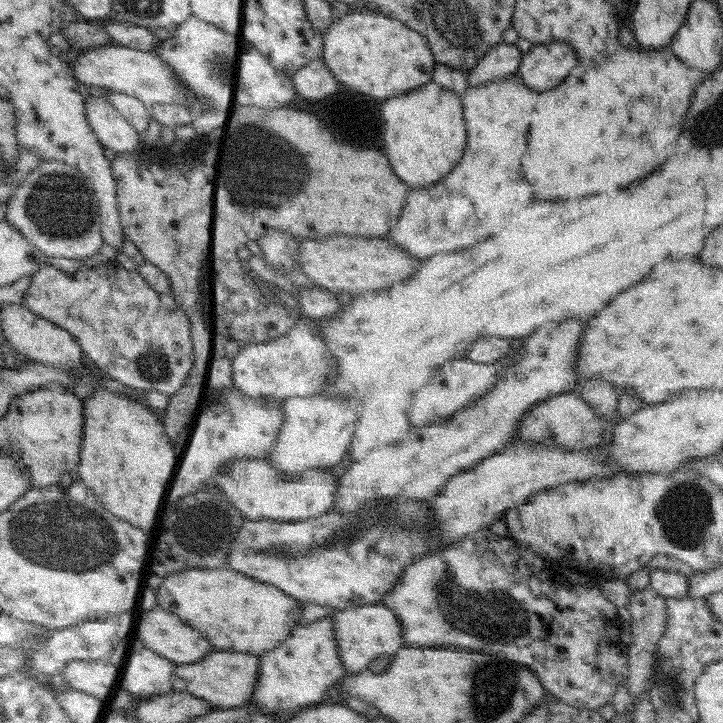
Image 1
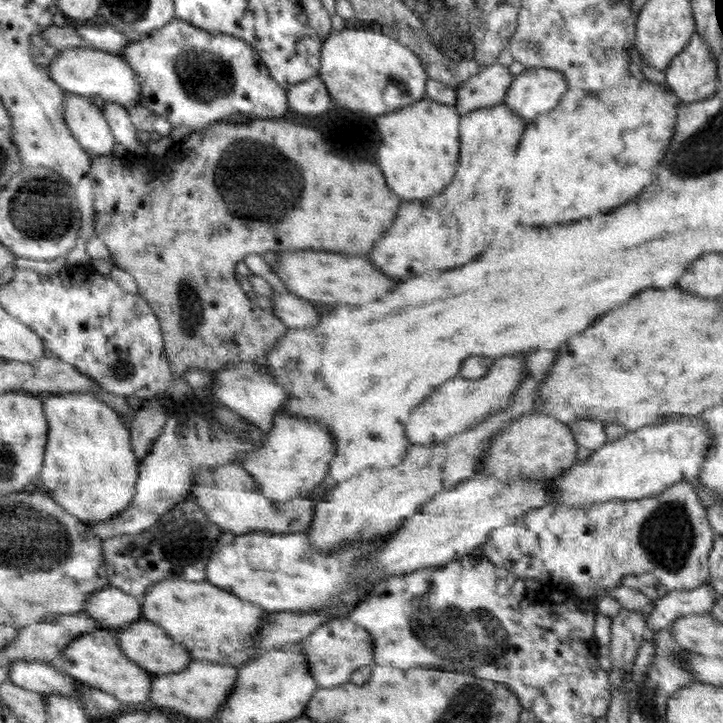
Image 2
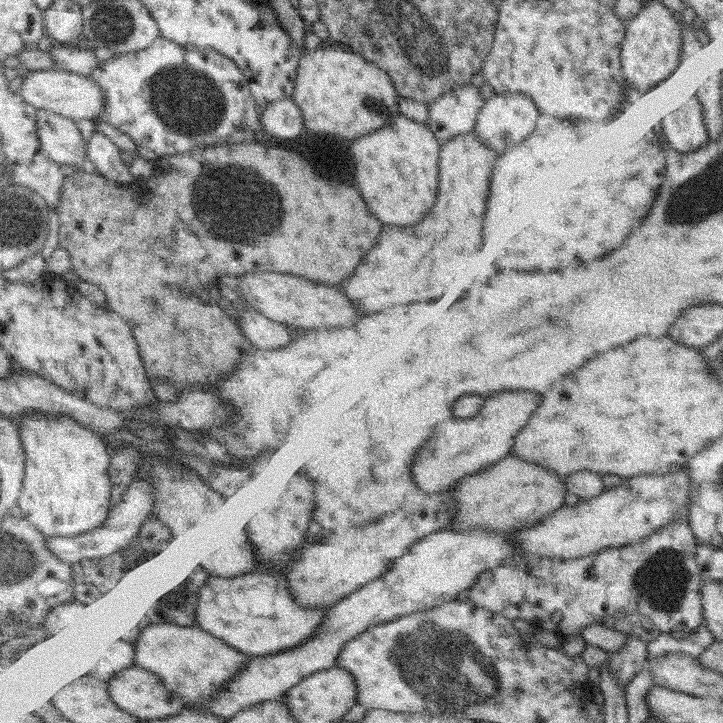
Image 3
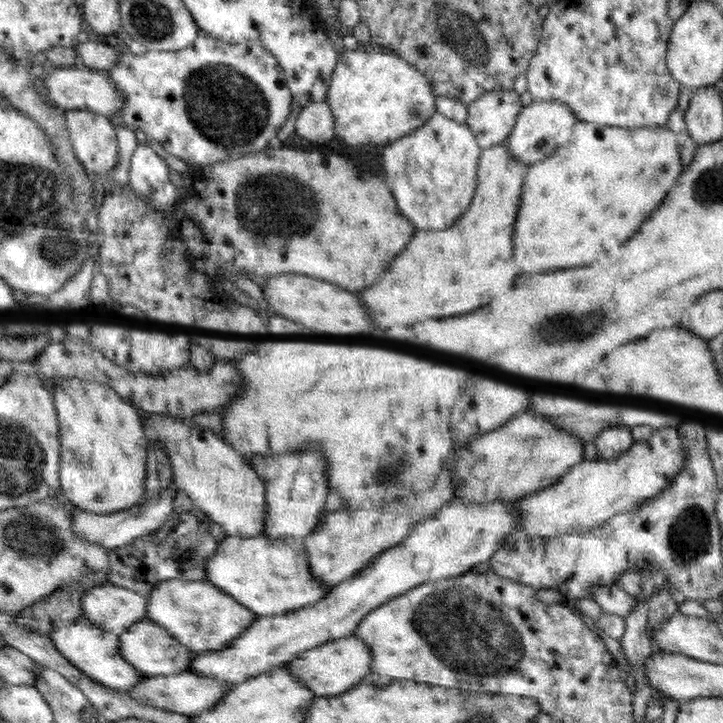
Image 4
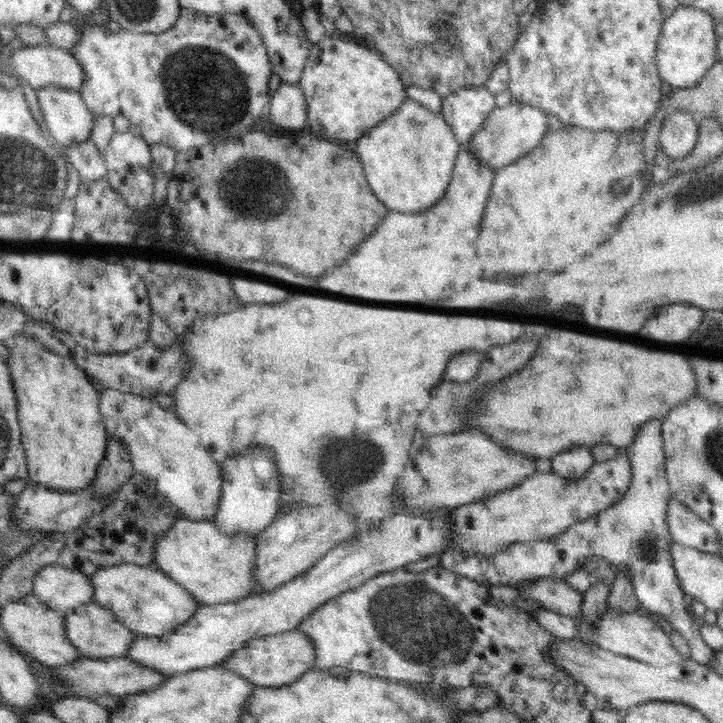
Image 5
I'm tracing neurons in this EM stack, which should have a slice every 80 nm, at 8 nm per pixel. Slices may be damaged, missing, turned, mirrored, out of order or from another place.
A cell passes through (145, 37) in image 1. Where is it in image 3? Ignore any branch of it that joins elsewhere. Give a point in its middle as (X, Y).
(81, 61)

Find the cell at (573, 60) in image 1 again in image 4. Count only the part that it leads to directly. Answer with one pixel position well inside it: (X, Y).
(541, 129)

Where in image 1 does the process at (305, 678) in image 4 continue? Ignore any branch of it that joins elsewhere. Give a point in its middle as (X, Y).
(363, 634)

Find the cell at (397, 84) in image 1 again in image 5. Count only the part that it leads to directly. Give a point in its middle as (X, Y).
(349, 90)

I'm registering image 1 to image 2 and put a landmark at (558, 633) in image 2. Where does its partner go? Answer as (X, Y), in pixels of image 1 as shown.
(580, 611)

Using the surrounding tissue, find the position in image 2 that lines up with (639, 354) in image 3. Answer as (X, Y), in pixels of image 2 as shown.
(642, 308)

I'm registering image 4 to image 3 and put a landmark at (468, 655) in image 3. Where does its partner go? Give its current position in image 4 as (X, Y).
(495, 626)

